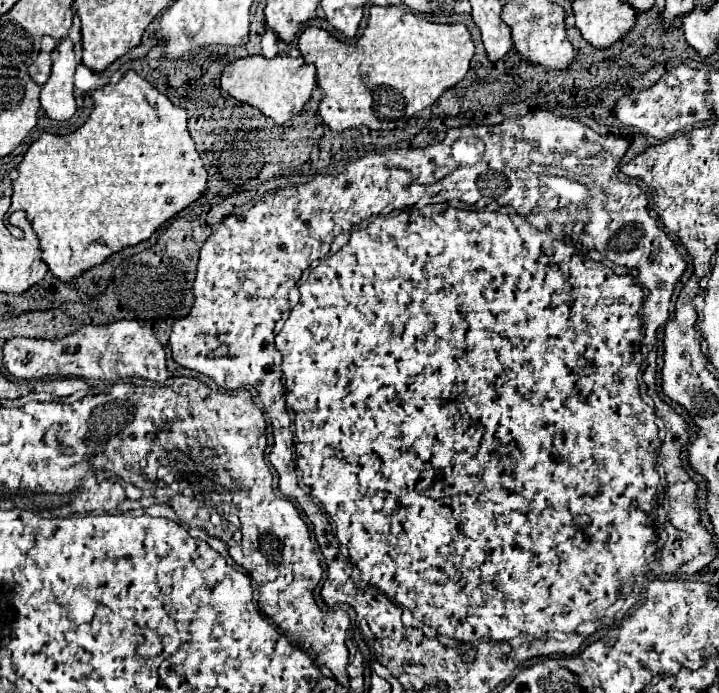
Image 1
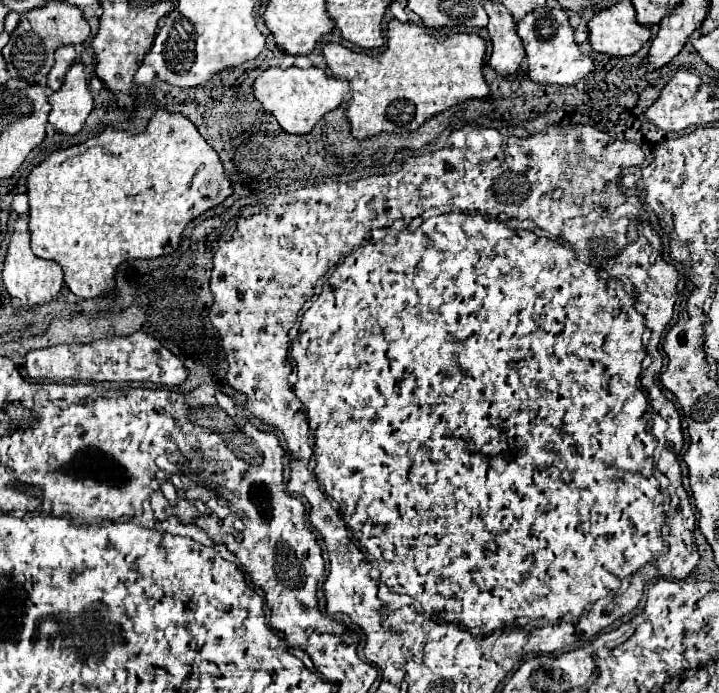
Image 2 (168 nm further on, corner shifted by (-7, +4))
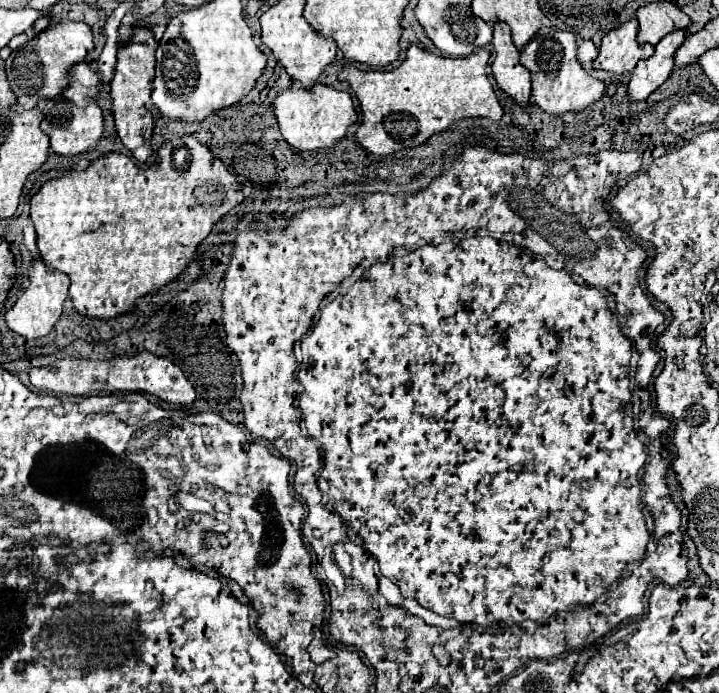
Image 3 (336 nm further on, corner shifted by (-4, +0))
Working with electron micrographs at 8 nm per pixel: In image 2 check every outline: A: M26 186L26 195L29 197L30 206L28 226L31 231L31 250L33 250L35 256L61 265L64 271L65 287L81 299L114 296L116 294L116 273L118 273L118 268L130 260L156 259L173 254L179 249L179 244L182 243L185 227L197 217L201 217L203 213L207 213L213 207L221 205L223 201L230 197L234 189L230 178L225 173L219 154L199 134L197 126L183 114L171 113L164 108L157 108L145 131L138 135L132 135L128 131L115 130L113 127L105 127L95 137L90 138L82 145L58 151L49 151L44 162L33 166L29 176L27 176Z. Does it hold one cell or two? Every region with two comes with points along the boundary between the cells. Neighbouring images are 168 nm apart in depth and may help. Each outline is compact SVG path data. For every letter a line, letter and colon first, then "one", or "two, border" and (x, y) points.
A: one

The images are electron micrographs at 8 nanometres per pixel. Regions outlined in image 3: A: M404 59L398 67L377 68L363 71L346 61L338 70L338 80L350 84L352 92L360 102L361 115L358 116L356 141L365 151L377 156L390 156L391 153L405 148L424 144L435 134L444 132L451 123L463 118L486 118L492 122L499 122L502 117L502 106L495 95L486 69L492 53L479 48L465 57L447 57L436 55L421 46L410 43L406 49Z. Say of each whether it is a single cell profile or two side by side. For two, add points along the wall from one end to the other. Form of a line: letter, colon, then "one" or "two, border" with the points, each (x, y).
A: one

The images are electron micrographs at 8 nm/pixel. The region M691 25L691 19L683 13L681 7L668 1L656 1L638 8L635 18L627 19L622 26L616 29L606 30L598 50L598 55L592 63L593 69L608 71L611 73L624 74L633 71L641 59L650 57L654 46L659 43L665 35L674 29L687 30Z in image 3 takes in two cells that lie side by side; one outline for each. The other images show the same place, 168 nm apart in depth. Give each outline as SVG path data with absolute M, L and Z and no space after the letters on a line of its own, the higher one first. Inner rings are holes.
M656 1L639 7L635 18L638 21L637 41L652 46L656 46L672 30L687 30L691 25L691 19L681 7L668 1Z
M627 19L622 26L606 30L592 63L593 69L624 74L633 71L641 59L650 57L654 46L637 41L638 21Z

